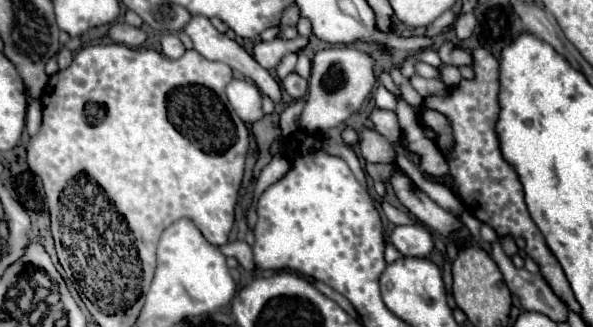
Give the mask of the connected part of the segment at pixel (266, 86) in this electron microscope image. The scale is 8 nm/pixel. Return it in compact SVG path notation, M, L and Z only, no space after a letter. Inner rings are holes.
M193 17L185 27L185 33L193 39L195 49L203 57L207 57L209 61L227 63L231 69L241 71L245 77L253 79L263 95L269 95L275 103L281 101L279 83L253 59L251 53L245 51L245 47L229 39L225 33L219 33L207 17Z

